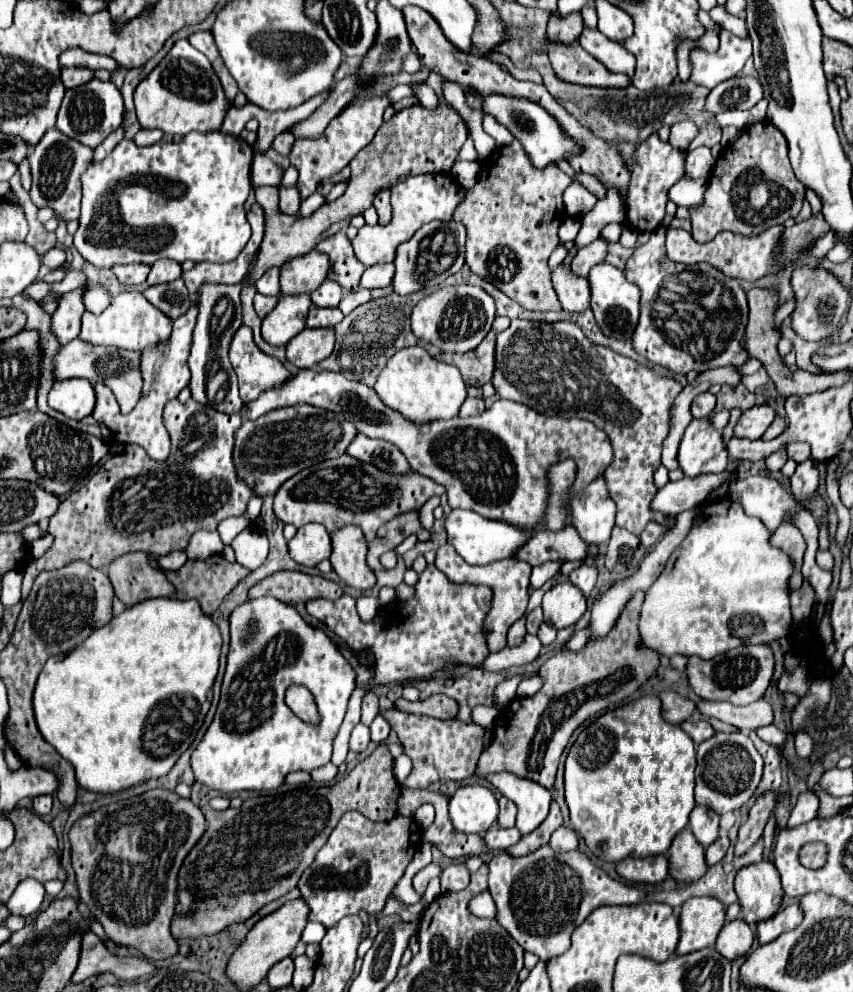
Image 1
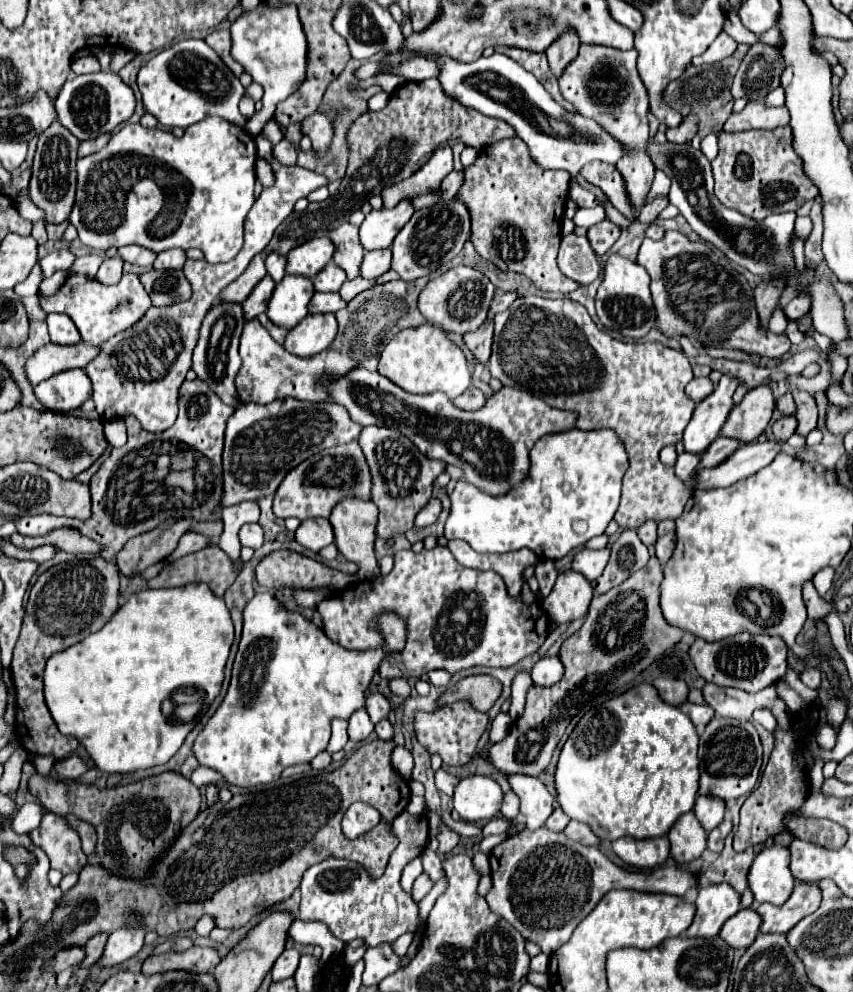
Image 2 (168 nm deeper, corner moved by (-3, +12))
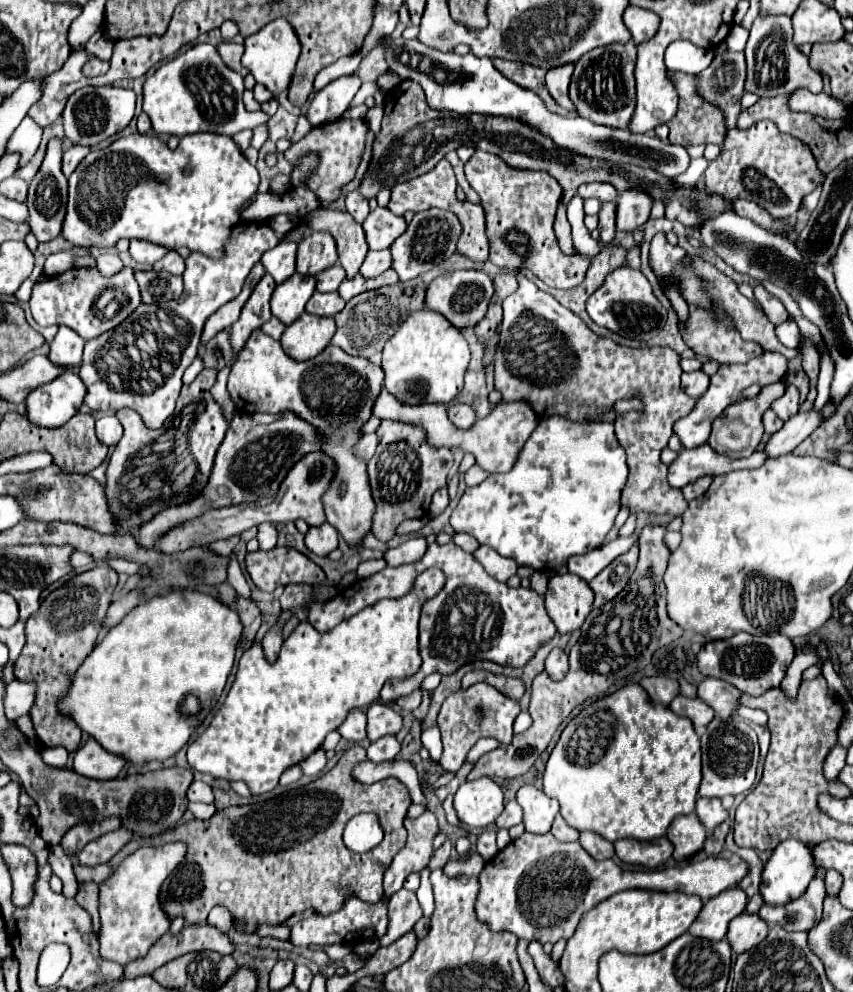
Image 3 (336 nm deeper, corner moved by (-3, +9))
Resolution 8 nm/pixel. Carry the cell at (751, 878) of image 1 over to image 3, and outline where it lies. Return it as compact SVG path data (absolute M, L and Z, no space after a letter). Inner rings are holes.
M784 840L780 842L772 852L770 858L764 864L762 870L762 882L760 882L760 894L764 898L766 904L770 906L782 906L784 902L790 902L798 896L804 894L804 890L808 888L810 880L814 878L816 868L812 864L812 854L810 848L798 840Z

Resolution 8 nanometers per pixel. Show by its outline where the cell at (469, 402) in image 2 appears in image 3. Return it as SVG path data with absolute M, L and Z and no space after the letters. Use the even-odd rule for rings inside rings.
M454 404L448 410L448 418L458 428L470 428L474 424L474 420L476 420L476 414L474 414L474 408L468 406L468 404Z

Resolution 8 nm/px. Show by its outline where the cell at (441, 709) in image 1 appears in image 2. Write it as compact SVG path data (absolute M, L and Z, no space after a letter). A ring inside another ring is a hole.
M470 675L460 679L456 685L448 687L448 691L440 699L440 707L452 701L468 699L478 711L490 711L498 697L502 695L502 683L492 675Z

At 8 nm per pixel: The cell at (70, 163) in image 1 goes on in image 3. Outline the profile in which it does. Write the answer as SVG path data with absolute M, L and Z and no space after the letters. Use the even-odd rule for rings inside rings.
M52 138L48 142L42 166L40 166L38 174L34 176L34 180L30 182L28 200L26 200L28 208L30 208L28 224L32 228L32 234L38 238L38 242L48 242L48 240L56 238L62 230L62 222L64 222L64 214L66 214L66 200L68 200L68 178L64 176L62 166L60 166L60 158L64 154L64 148L66 148L64 140Z

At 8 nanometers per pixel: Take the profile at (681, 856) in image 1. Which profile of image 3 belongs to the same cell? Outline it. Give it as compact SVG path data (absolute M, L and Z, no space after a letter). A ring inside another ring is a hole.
M692 812L672 822L672 826L668 828L668 840L674 844L674 860L686 860L702 850L706 830L700 824L698 816Z

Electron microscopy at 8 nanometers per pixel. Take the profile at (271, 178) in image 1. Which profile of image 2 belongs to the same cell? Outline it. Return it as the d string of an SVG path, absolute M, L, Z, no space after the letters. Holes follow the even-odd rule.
M282 139L278 145L274 145L274 157L284 165L292 165L296 161L296 151L294 151L292 143Z

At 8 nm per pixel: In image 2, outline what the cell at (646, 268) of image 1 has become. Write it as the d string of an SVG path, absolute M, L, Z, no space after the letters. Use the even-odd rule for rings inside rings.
M666 231L662 241L652 241L644 237L644 243L638 253L638 263L648 271L652 285L652 299L658 315L658 329L664 331L668 337L688 335L696 347L724 347L724 349L740 349L746 353L754 353L760 357L778 359L790 351L790 339L782 333L768 333L760 327L760 319L754 305L754 291L748 285L746 277L738 273L724 255L718 255L704 243L692 243L678 231Z

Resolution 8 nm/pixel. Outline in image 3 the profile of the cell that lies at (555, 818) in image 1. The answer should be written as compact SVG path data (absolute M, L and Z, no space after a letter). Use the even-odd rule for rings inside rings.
M556 816L550 832L552 832L558 840L562 840L562 842L576 842L576 840L578 840L578 830L574 830L572 826L568 826L562 816Z

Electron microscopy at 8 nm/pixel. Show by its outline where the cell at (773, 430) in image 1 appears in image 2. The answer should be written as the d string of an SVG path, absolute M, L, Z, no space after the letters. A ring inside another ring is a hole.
M784 393L778 401L776 401L776 409L780 415L794 415L796 413L796 403L792 399L790 393Z

